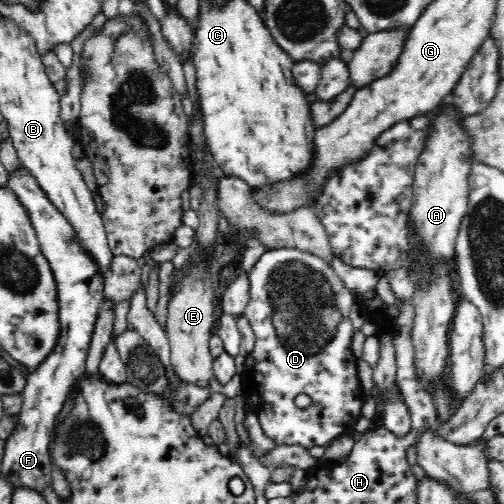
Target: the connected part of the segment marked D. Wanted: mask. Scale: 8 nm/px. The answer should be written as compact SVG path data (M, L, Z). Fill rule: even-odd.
M293 247L265 251L264 254L258 258L256 264L252 266L252 270L250 270L249 274L249 282L250 300L248 300L244 315L256 336L256 343L254 350L252 350L245 359L244 371L240 373L243 392L241 398L247 400L247 404L249 404L250 408L253 408L253 412L256 413L263 431L270 438L275 438L278 445L301 444L306 448L312 448L313 446L325 446L341 435L350 434L353 430L353 426L361 418L360 410L362 410L365 396L360 387L360 378L358 378L358 368L356 367L358 366L359 359L354 356L354 352L352 352L352 348L350 348L350 346L352 346L352 336L354 336L355 331L350 321L350 308L352 308L352 304L355 303L354 294L344 285L344 282L336 275L330 263L324 260L322 256L312 255L312 253ZM298 394L308 394L308 396L310 396L311 403L308 407L300 409L294 404L294 398L296 398Z

